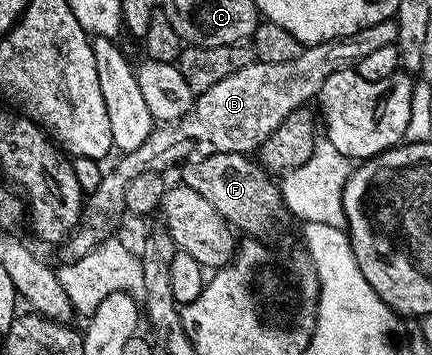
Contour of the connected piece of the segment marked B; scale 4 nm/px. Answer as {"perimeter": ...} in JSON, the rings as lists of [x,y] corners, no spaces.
{"perimeter":[[[393,18],[387,19],[346,37],[309,44],[303,53],[291,61],[281,64],[253,61],[201,92],[187,114],[176,122],[153,126],[151,135],[137,150],[121,154],[118,163],[105,172],[98,189],[87,196],[82,212],[83,225],[59,244],[61,260],[64,263],[78,261],[113,234],[112,222],[125,214],[126,188],[134,177],[146,172],[165,174],[177,162],[180,165],[191,159],[214,156],[215,153],[250,155],[254,150],[257,152],[290,113],[307,106],[319,96],[322,85],[331,74],[355,68],[358,61],[378,49],[393,46],[396,39],[396,22]]]}

